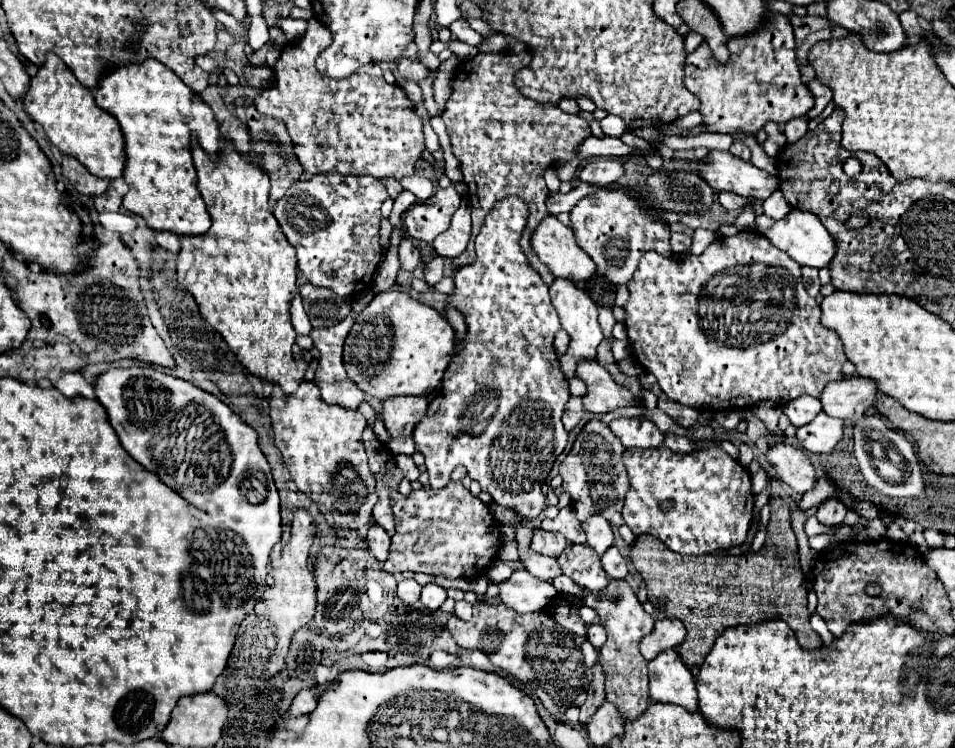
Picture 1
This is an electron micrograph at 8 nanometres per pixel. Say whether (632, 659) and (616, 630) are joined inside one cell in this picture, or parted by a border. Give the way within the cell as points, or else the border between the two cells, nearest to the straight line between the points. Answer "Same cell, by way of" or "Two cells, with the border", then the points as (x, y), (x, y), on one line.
Same cell, by way of (625, 647)

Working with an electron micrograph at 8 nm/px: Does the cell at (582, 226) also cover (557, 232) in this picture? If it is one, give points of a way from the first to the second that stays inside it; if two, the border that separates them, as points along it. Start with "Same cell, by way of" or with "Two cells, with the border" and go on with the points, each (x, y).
Two cells, with the border (571, 226), (579, 247), (595, 261), (595, 265), (597, 265), (596, 274)

